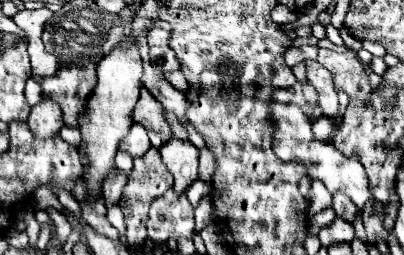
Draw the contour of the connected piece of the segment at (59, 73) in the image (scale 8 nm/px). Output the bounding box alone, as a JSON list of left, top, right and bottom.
[42,66,96,126]

